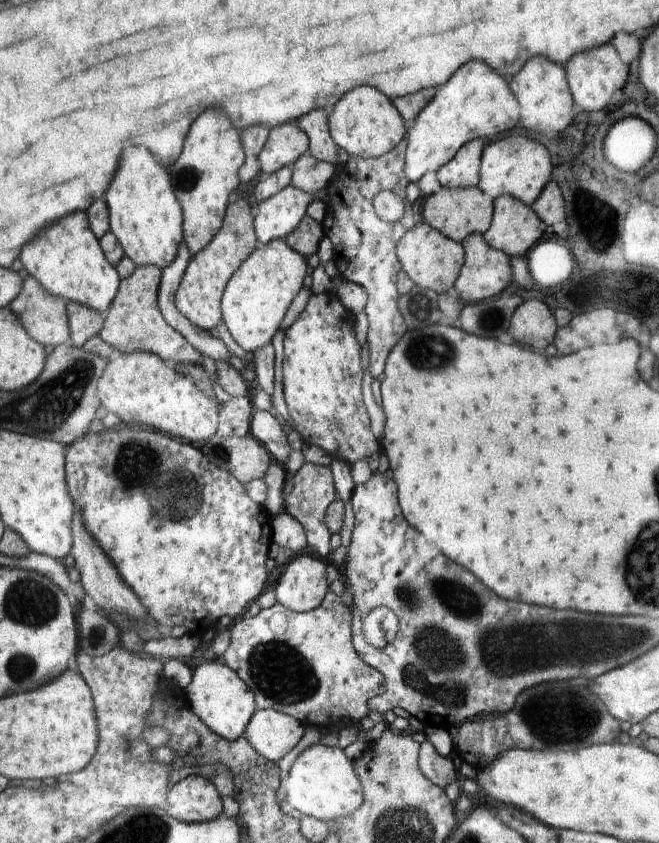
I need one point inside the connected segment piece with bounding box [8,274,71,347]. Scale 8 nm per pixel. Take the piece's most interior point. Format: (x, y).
(44, 317)

